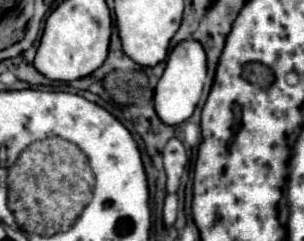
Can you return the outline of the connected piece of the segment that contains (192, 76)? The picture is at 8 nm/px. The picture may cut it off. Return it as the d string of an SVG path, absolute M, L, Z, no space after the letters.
M188 38L170 52L166 70L156 86L154 106L156 106L156 114L160 116L160 120L170 126L176 126L176 124L182 124L184 120L188 120L202 96L204 82L206 82L206 52L198 40Z

